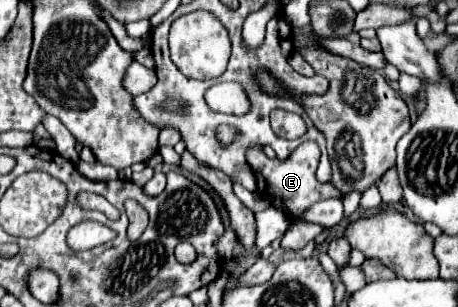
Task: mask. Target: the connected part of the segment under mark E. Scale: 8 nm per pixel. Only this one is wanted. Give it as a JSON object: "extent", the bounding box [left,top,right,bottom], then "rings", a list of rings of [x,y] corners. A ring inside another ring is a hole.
{"extent":[246,141,340,221],"rings":[[[314,141],[302,143],[286,161],[268,159],[260,145],[252,145],[246,151],[246,161],[250,163],[250,167],[252,167],[254,175],[256,175],[258,191],[262,193],[262,197],[266,201],[270,201],[278,209],[282,209],[292,221],[302,219],[300,217],[302,211],[306,211],[314,203],[322,201],[322,199],[330,199],[330,197],[340,197],[340,193],[332,185],[316,181],[314,173],[316,173],[316,167],[318,167],[318,159],[320,159],[320,149],[318,149],[318,145]]]}

